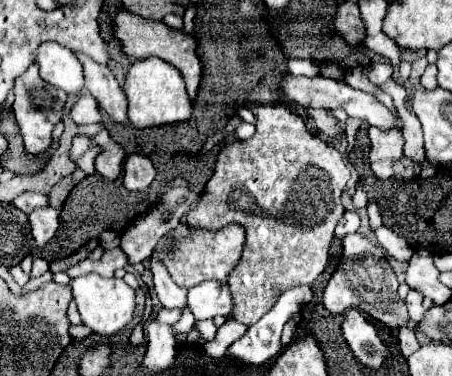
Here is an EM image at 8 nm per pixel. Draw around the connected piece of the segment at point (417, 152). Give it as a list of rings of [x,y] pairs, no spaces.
[[[395,98],[401,118],[405,120],[405,128],[403,128],[403,136],[405,136],[405,156],[415,160],[415,162],[423,162],[425,160],[425,150],[423,150],[423,134],[421,134],[421,124],[415,118],[415,114],[407,108],[405,98]]]

